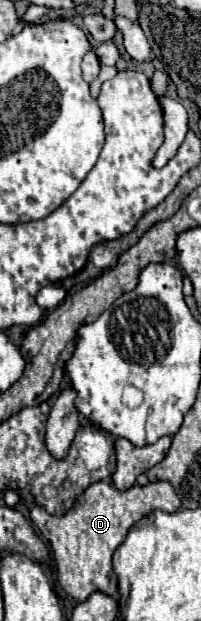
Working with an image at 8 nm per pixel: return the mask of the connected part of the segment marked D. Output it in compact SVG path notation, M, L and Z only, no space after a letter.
M97 481L89 485L83 491L83 495L77 497L75 505L59 519L49 515L43 507L33 507L31 521L39 527L41 535L47 537L51 543L61 587L75 601L85 601L95 591L105 595L115 595L117 577L111 567L111 557L113 557L113 551L123 543L127 531L147 513L155 509L175 513L179 505L181 501L175 495L171 483L167 481L133 485L127 491L117 491L107 481Z

